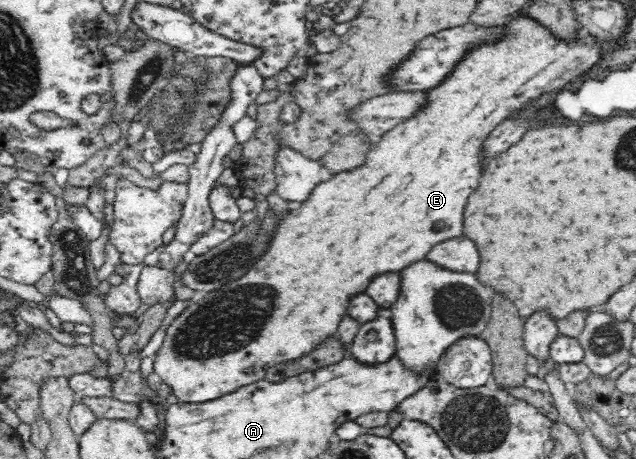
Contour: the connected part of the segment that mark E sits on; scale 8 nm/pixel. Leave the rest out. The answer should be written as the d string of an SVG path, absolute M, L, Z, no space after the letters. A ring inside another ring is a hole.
M529 19L513 23L515 35L507 43L483 47L483 51L468 56L455 67L449 79L428 91L429 105L425 111L374 139L363 165L319 182L307 201L285 211L259 259L243 275L219 291L195 291L190 304L167 327L153 363L153 371L180 402L217 399L243 383L263 379L265 371L279 363L309 355L321 343L337 336L351 299L363 293L377 275L399 273L417 261L424 261L433 245L461 235L467 197L481 177L477 153L487 133L511 109L519 109L541 93L561 89L571 79L577 80L599 63L604 52L597 39L585 31L579 42L565 45L553 41L549 31Z

